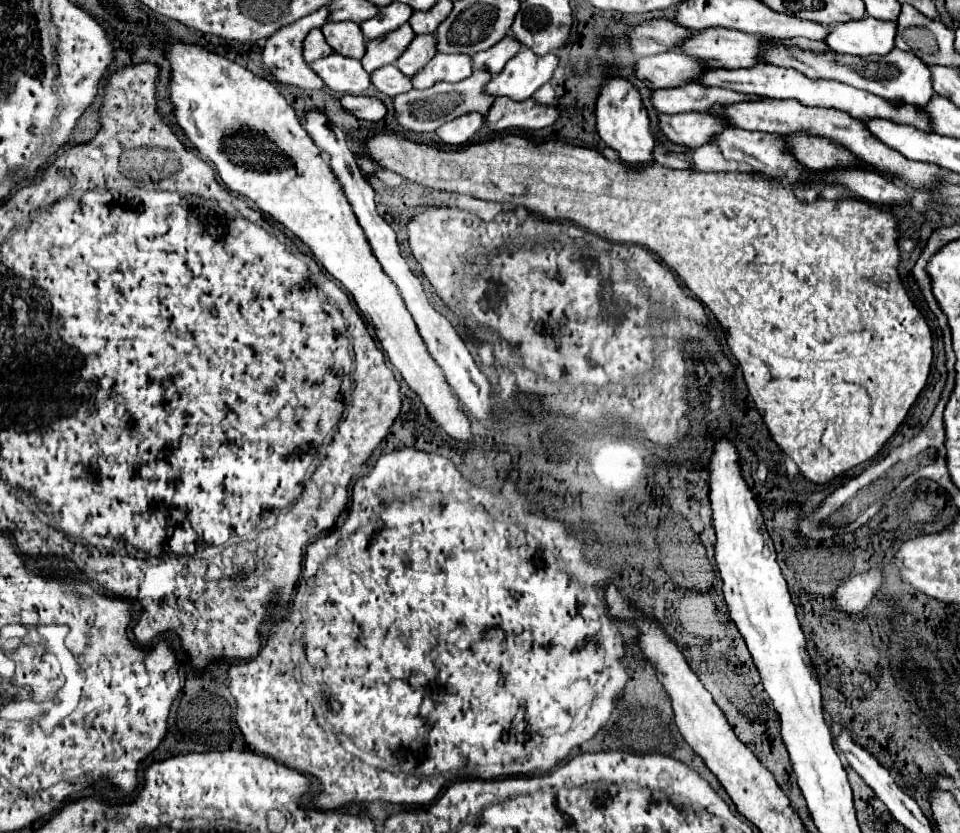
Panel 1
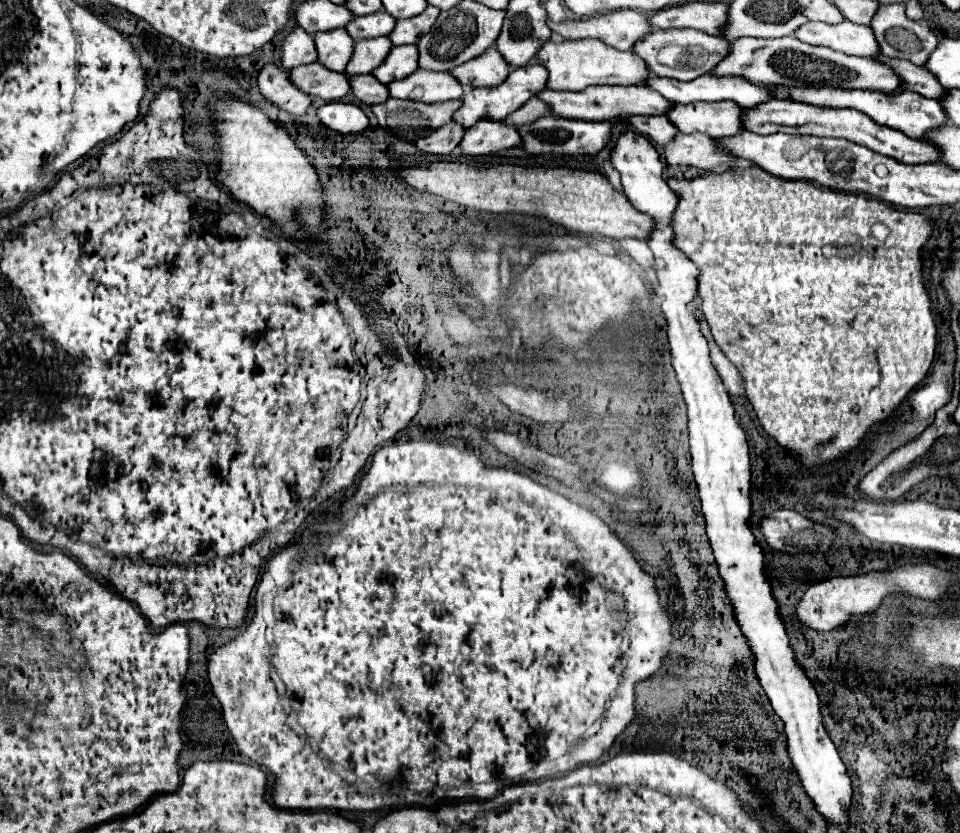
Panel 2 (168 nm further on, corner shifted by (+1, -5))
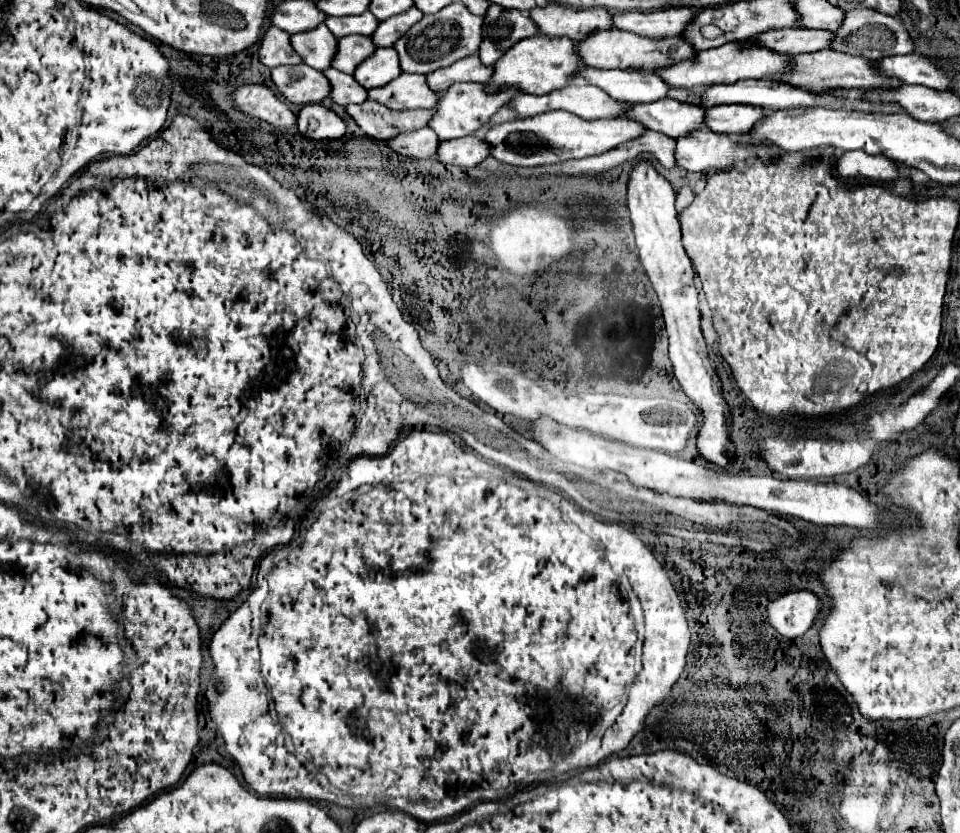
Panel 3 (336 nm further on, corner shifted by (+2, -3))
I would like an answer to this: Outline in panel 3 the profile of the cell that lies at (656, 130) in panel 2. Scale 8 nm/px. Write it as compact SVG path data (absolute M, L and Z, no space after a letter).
M562 110L526 118L526 120L512 120L498 126L492 126L488 134L482 138L490 146L490 156L498 162L506 162L510 166L546 166L546 164L558 164L564 160L574 158L586 158L594 154L604 154L606 150L612 150L614 146L636 138L636 134L642 134L642 126L634 126L634 122L626 122L626 118L608 118L608 120L578 120Z

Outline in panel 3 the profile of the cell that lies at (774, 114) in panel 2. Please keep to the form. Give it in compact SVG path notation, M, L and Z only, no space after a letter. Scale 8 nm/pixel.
M714 106L706 110L704 126L710 132L716 134L728 134L728 136L744 136L748 130L754 128L754 124L762 120L762 110L752 106Z

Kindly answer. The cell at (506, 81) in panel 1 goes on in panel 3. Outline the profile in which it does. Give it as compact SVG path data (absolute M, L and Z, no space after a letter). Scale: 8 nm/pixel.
M452 84L446 92L440 94L436 112L430 118L428 126L438 134L440 140L452 140L474 134L480 126L488 124L490 116L502 108L502 102L506 102L506 98L514 96L516 94L498 94L498 98L490 98L490 94L482 94L482 84Z

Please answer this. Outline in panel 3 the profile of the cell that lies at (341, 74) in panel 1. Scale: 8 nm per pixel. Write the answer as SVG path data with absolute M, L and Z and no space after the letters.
M306 64L272 68L270 78L284 94L284 98L292 104L316 104L330 94L330 84L326 82L324 74L310 70Z

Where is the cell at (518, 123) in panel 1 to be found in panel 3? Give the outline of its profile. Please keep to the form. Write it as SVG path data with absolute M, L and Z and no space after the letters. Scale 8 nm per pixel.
M464 136L464 138L456 138L456 140L444 140L438 144L438 150L434 154L434 160L442 162L442 164L460 166L462 170L474 168L484 158L488 158L486 146L482 146L482 142L472 138L472 136Z

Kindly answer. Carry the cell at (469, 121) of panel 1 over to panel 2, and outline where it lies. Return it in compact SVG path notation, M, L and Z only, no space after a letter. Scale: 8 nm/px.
M451 122L423 138L417 138L415 144L421 152L427 152L427 154L439 154L439 156L445 156L449 152L453 152L461 138L465 134L465 128L459 124L459 122Z

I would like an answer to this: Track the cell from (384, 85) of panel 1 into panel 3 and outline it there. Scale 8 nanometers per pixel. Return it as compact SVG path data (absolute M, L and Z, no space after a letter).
M328 68L322 72L330 82L330 100L334 104L346 106L346 104L360 104L366 100L366 90L354 82L354 76L342 74L334 68Z

